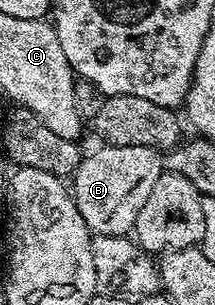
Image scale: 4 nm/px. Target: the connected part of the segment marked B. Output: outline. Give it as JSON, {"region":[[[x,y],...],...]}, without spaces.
{"region":[[[102,144],[99,147],[99,150],[87,153],[73,172],[74,203],[80,208],[80,216],[84,216],[84,224],[88,224],[91,235],[121,238],[133,231],[140,208],[144,208],[156,180],[164,173],[164,154],[147,146]]]}

